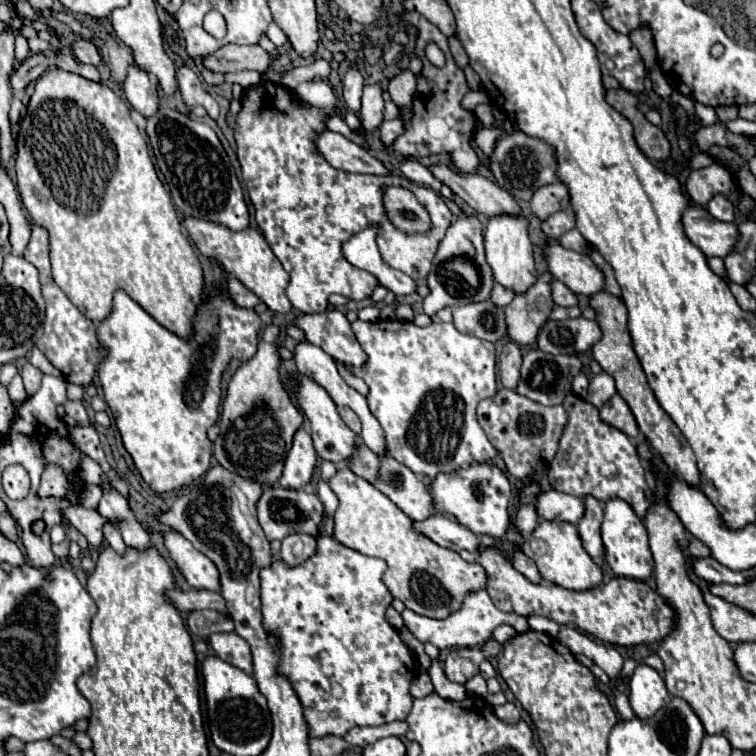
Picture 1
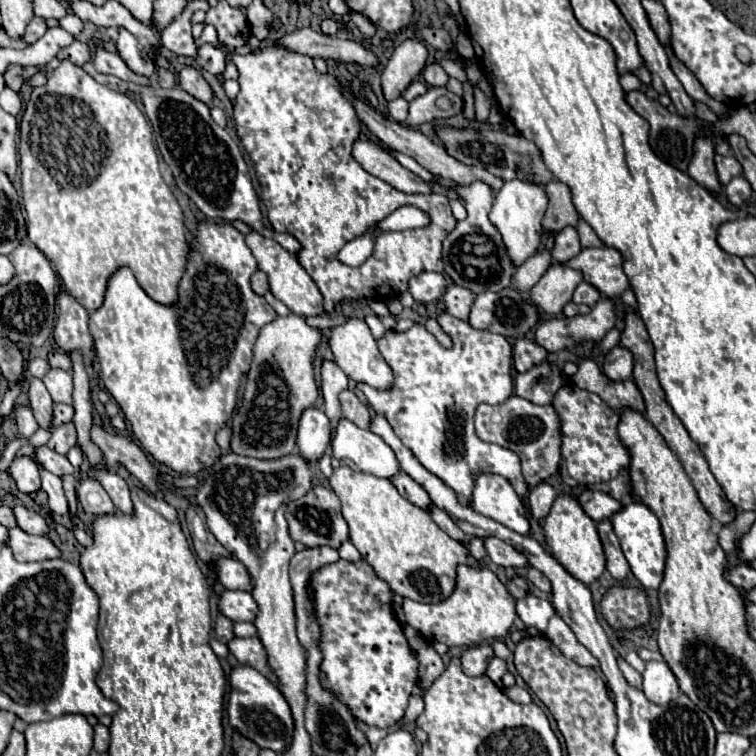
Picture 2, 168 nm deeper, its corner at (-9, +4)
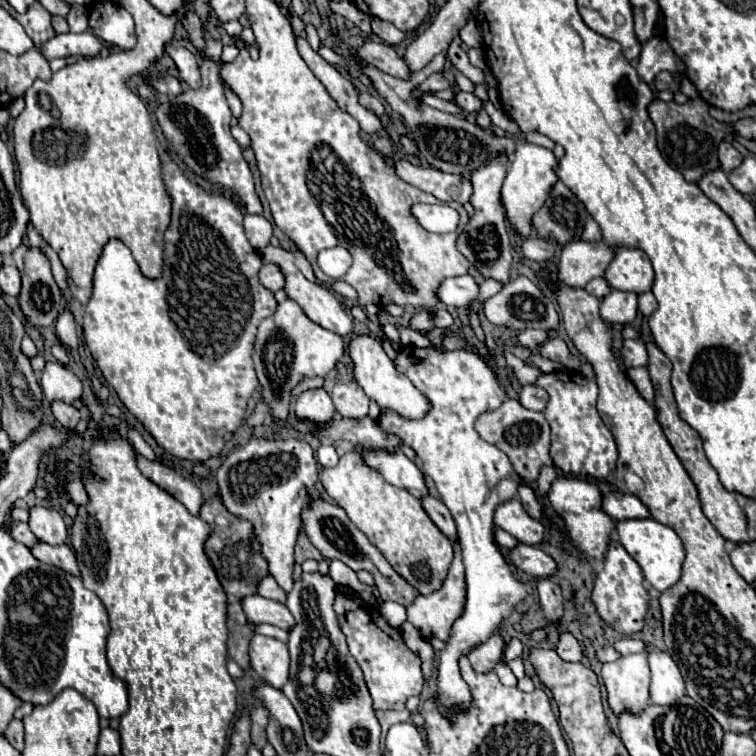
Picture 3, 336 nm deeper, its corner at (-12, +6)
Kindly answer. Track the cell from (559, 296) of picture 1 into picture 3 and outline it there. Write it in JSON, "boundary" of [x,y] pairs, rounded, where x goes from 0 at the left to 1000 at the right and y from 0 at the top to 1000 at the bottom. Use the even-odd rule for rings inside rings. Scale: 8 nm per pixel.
{"boundary":[[[786,368],[786,370],[780,370],[780,373],[772,378],[772,384],[775,384],[778,389],[788,392],[791,397],[796,397],[796,394],[807,386],[807,378],[804,378],[804,373],[802,373],[799,368]]]}

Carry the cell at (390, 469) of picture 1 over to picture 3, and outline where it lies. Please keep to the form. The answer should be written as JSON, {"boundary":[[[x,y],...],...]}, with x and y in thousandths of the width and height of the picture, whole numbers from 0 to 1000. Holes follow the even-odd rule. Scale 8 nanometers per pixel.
{"boundary":[[[601,714],[601,741],[595,749],[595,757],[590,762],[590,770],[582,780],[571,783],[569,788],[550,788],[550,794],[537,804],[540,807],[540,823],[545,823],[556,839],[561,844],[582,844],[582,847],[593,847],[598,839],[598,828],[603,823],[603,817],[608,817],[608,812],[614,810],[614,796],[616,796],[616,786],[614,786],[614,746],[611,746],[611,722],[606,714]]]}

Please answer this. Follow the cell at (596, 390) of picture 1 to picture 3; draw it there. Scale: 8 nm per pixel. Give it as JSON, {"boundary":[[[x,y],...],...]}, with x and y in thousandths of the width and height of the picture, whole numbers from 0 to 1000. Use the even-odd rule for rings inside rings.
{"boundary":[[[825,450],[823,460],[820,460],[820,476],[825,479],[828,487],[839,487],[839,484],[854,484],[857,481],[857,468],[854,468],[854,458],[849,455],[849,450]]]}

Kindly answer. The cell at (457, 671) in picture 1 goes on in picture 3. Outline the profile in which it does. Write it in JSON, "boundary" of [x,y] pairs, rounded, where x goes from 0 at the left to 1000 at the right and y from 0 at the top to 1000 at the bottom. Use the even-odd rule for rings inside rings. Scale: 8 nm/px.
{"boundary":[[[651,839],[651,844],[646,844],[643,849],[638,849],[635,854],[630,854],[619,865],[619,873],[622,873],[622,878],[624,878],[624,884],[630,889],[648,889],[659,878],[659,873],[664,868],[664,860],[667,860],[664,841]]]}

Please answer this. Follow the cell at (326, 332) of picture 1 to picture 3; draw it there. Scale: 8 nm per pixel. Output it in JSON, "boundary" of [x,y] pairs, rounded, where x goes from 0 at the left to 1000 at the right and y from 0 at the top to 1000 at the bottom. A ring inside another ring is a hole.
{"boundary":[[[468,442],[463,447],[460,455],[460,466],[463,466],[463,476],[468,481],[468,503],[479,511],[479,516],[500,532],[503,540],[516,540],[524,542],[524,548],[534,550],[534,553],[558,553],[566,545],[566,529],[561,526],[561,521],[556,521],[545,505],[529,495],[524,489],[524,484],[519,481],[519,476],[513,474],[513,468],[508,466],[508,460],[500,455],[497,447],[492,447],[489,442]]]}

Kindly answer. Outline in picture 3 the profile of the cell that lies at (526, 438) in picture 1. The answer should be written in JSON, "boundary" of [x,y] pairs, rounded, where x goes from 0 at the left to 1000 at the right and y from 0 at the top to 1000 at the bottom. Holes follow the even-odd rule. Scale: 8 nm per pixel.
{"boundary":[[[669,529],[661,540],[651,545],[640,545],[627,558],[630,571],[646,587],[653,587],[664,598],[672,601],[675,611],[683,616],[683,624],[693,632],[693,638],[706,640],[712,635],[717,616],[730,616],[728,606],[728,563],[720,545],[706,545],[693,540],[685,529]]]}

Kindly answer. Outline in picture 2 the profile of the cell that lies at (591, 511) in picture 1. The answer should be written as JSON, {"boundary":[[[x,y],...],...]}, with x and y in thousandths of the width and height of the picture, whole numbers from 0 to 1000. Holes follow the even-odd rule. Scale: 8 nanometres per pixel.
{"boundary":[[[798,688],[792,690],[792,709],[795,709],[795,717],[798,717],[798,725],[800,725],[800,735],[803,735],[803,757],[813,765],[813,767],[827,767],[829,759],[832,759],[832,746],[821,730],[821,722],[819,722],[819,714],[811,704],[811,696],[806,688]]]}

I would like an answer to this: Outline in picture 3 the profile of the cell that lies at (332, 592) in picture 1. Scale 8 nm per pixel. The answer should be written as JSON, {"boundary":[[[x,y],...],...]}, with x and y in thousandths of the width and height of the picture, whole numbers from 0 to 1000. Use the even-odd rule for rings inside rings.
{"boundary":[[[447,778],[442,791],[442,810],[447,815],[452,839],[458,841],[463,865],[481,889],[495,939],[534,939],[537,926],[542,921],[553,921],[561,905],[556,870],[537,854],[529,833],[524,828],[516,828],[503,807],[487,799],[481,791]]]}

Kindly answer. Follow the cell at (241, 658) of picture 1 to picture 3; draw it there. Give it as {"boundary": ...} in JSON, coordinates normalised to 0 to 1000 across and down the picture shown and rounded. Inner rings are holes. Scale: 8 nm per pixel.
{"boundary":[[[336,839],[331,847],[331,881],[354,905],[373,910],[381,902],[381,854],[365,844]]]}

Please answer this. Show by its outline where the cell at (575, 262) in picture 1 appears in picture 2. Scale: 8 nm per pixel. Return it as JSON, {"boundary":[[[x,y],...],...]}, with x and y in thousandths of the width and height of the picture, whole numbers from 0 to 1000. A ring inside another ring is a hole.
{"boundary":[[[774,328],[747,349],[769,357],[774,373],[784,376],[795,389],[806,394],[813,394],[835,381],[832,368],[824,360],[824,339],[813,328]]]}

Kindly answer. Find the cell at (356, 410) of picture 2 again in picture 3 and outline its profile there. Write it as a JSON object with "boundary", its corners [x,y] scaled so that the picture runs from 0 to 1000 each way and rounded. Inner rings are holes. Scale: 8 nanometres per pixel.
{"boundary":[[[468,503],[444,508],[439,516],[439,532],[452,553],[476,556],[487,550],[489,526],[481,521],[481,516],[476,516],[476,511]]]}

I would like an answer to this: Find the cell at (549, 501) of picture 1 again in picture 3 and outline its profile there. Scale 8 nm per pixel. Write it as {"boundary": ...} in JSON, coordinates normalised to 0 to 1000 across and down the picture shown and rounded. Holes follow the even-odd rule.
{"boundary":[[[807,651],[796,656],[796,675],[812,688],[831,688],[831,685],[857,685],[857,672],[836,653],[825,651]]]}

